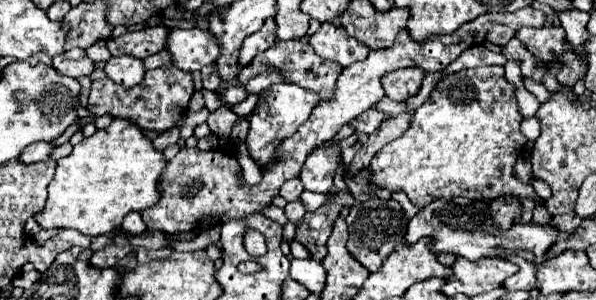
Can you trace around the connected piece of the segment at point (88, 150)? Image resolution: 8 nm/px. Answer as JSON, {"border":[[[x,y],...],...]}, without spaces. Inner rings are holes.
{"border":[[[114,119],[108,129],[96,131],[92,137],[82,139],[74,145],[72,153],[56,161],[56,173],[48,185],[48,201],[40,213],[34,215],[40,229],[78,229],[88,237],[112,233],[120,227],[122,219],[130,211],[142,211],[152,207],[160,195],[156,191],[156,179],[166,167],[166,159],[160,151],[152,147],[152,141],[142,135],[142,131],[124,119]]]}

